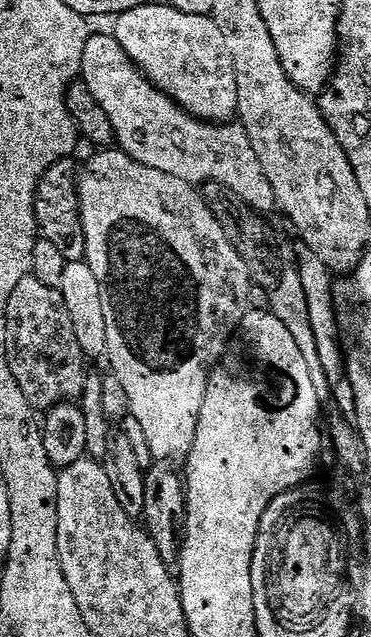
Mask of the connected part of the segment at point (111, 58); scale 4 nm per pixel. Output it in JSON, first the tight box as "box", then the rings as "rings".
{"box":[81,43,276,213],"rings":[[[119,43],[115,47],[90,47],[86,44],[83,67],[95,67],[95,59],[103,59],[103,87],[99,87],[99,79],[95,79],[95,87],[88,87],[91,79],[81,79],[81,82],[89,89],[89,93],[93,93],[97,105],[105,109],[105,117],[109,117],[113,125],[118,146],[126,155],[133,157],[133,161],[149,165],[149,169],[161,169],[161,173],[169,173],[169,177],[181,177],[181,181],[192,185],[219,183],[232,191],[240,203],[256,213],[276,210],[275,194],[242,122],[208,123],[184,111],[165,92],[157,90],[143,76],[142,71],[132,63]]]}

